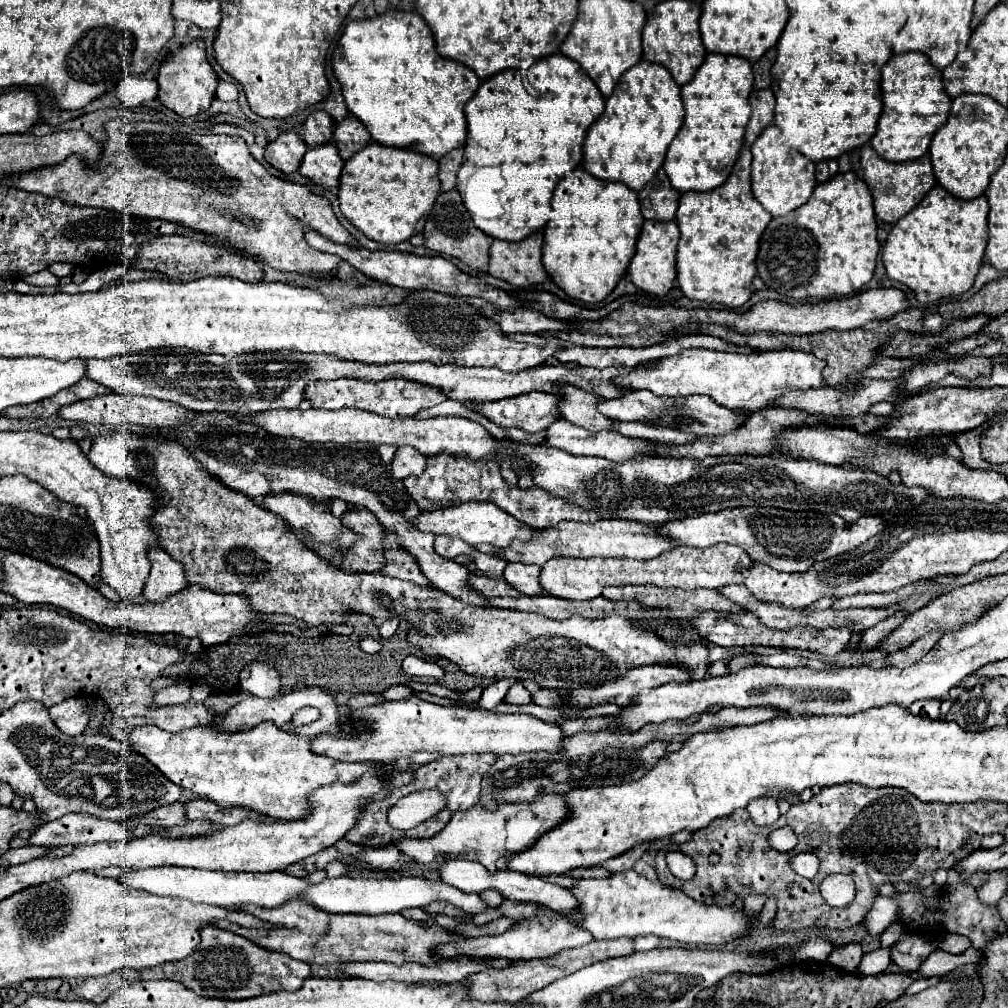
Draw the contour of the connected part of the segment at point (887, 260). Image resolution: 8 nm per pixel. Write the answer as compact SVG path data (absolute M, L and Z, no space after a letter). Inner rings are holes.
M935 185L925 199L901 217L883 247L883 263L889 279L909 287L917 301L933 303L971 289L987 245L987 199L957 199Z

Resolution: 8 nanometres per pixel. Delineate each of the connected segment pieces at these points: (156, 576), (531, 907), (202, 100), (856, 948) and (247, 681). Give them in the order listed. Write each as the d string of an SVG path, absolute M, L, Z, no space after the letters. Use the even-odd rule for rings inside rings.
M155 547L149 553L149 561L151 561L151 575L143 589L145 601L159 603L165 601L169 595L175 595L189 587L183 565L175 561L169 553L165 553L161 547Z
M505 899L505 903L499 907L499 911L505 917L511 917L513 921L517 921L517 919L529 919L529 915L533 915L533 911L537 911L537 905L535 903L517 903L517 901Z
M191 41L189 45L181 47L181 51L177 51L175 55L171 55L161 67L159 67L159 75L157 75L157 83L159 83L159 93L157 99L171 109L173 113L181 115L181 117L193 117L201 111L207 111L211 101L215 99L215 89L217 89L217 75L213 71L213 67L207 61L205 55L205 45L203 41Z
M847 943L847 945L841 945L841 947L835 947L829 955L829 963L841 971L847 971L847 973L853 973L859 965L863 957L863 951L861 951L861 945L857 943Z
M253 661L239 671L239 685L255 697L271 699L279 693L279 673L269 663Z

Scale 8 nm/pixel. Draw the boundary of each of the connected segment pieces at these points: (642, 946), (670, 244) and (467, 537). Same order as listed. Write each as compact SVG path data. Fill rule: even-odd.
M645 935L645 937L635 937L635 949L637 951L649 951L649 949L655 949L655 947L659 947L659 937L649 937L649 935Z
M647 221L643 225L641 237L637 241L637 253L629 265L629 279L645 293L663 297L671 291L673 281L677 277L677 267L675 267L675 257L677 257L677 243L679 243L679 227L671 223L657 223L657 221Z
M459 503L459 505L447 505L439 507L433 511L421 511L419 517L411 519L413 527L425 533L433 535L449 535L449 537L459 537L469 545L479 545L479 543L491 543L497 547L507 547L513 539L529 541L533 537L533 529L525 527L517 519L513 519L509 513L499 509L495 503Z

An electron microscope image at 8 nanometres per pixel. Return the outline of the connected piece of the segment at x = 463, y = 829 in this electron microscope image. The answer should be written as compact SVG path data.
M539 791L539 793L541 795L537 795L537 799L531 803L501 801L497 803L495 811L487 811L483 803L477 803L475 807L467 811L453 813L447 827L433 839L403 839L403 841L397 841L397 849L409 855L417 863L431 863L435 857L469 859L469 861L479 861L481 865L485 865L489 873L497 871L493 869L493 865L499 857L509 857L513 853L527 851L529 847L533 847L533 843L537 843L537 839L543 833L551 831L551 827L557 827L569 819L571 811L567 807L565 795L545 793L545 791Z

